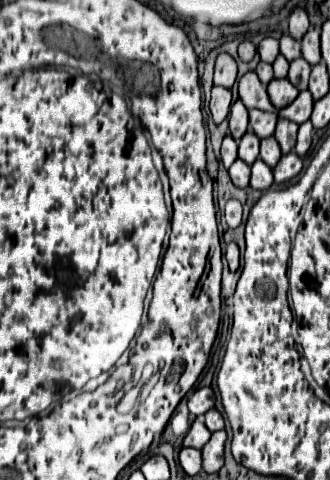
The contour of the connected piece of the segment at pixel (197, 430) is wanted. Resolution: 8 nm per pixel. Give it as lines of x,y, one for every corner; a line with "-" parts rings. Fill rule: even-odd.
200,416
200,418
192,420
190,430
184,436
182,444
190,446
190,448
202,448
208,440
210,440
210,432
208,432
208,428
204,428
204,416

